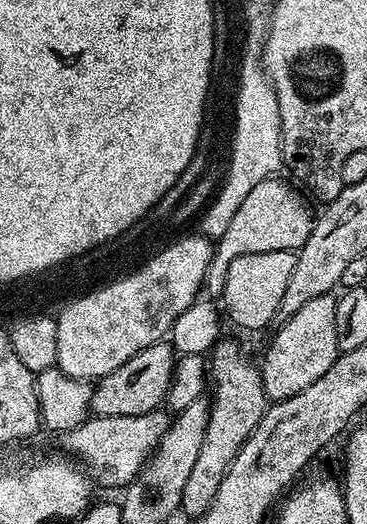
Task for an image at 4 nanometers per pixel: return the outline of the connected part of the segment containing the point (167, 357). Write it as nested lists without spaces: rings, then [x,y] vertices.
[[[158,342],[139,350],[119,370],[101,377],[93,384],[93,397],[89,403],[92,415],[107,418],[127,418],[156,412],[166,403],[173,377],[175,349],[172,343]]]

